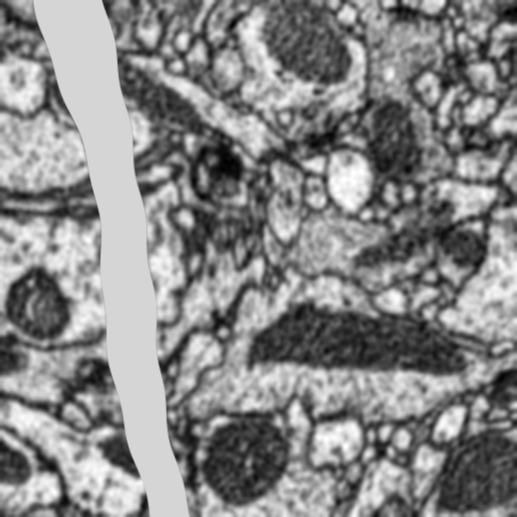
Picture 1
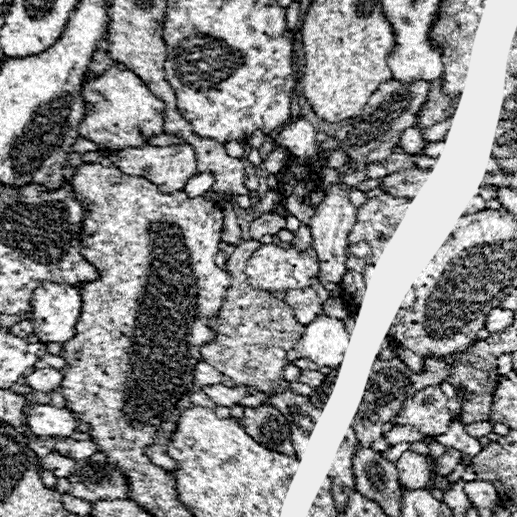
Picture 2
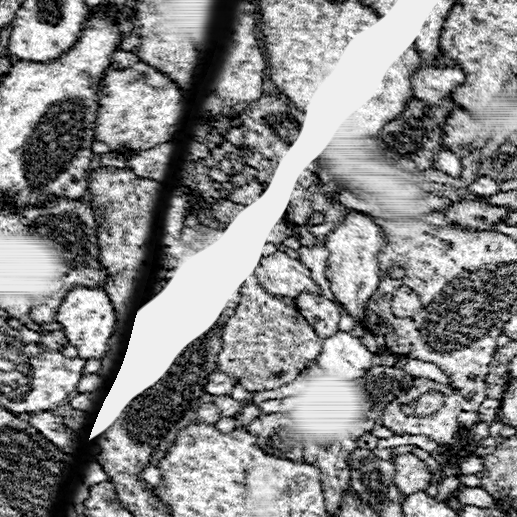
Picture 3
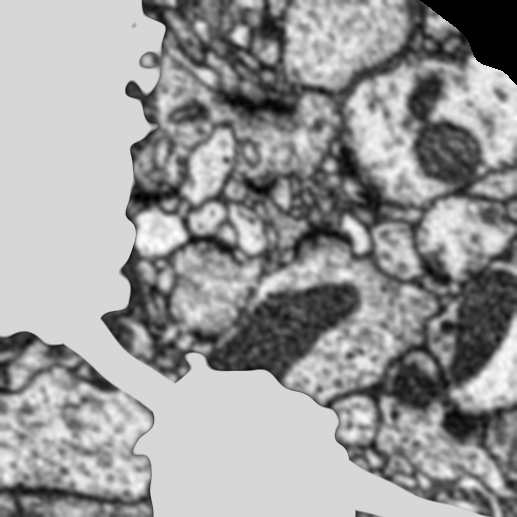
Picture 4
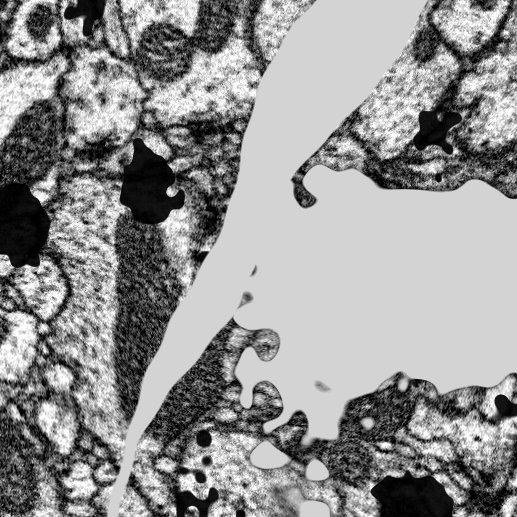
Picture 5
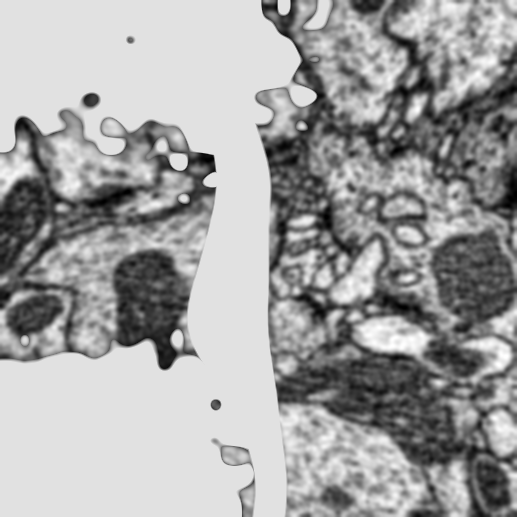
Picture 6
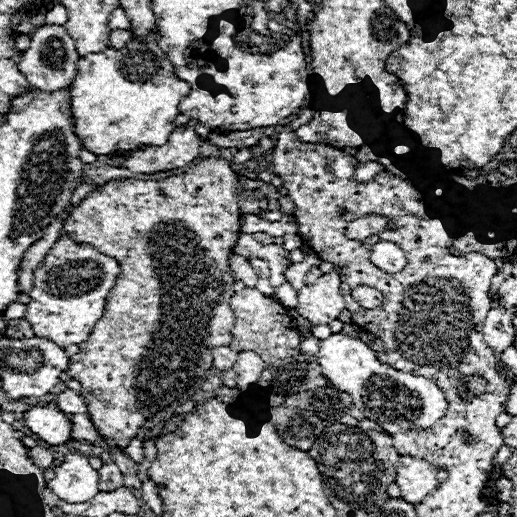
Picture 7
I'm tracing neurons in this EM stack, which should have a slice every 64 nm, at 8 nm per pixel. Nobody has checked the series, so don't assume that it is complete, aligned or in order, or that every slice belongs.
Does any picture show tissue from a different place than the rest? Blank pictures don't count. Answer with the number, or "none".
none

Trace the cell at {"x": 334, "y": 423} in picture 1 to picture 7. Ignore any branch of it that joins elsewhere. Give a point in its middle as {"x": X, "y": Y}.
{"x": 71, "y": 287}

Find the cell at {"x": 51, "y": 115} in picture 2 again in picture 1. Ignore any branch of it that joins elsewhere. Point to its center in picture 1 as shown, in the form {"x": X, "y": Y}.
{"x": 110, "y": 469}

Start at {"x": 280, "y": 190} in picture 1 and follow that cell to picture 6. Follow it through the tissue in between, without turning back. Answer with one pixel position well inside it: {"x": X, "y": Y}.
{"x": 312, "y": 259}

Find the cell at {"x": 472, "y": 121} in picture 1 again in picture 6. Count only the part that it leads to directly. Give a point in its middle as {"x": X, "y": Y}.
{"x": 502, "y": 431}

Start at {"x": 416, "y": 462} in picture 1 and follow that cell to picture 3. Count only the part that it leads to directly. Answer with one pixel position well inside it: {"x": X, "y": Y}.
{"x": 52, "y": 427}

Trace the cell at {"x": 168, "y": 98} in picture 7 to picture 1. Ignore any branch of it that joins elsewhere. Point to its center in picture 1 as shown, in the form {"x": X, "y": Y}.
{"x": 109, "y": 398}

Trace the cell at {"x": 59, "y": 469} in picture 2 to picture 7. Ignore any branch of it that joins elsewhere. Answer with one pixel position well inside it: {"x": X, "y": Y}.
{"x": 76, "y": 481}

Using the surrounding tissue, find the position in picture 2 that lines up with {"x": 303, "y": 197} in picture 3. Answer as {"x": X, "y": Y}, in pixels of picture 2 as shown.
{"x": 297, "y": 192}

